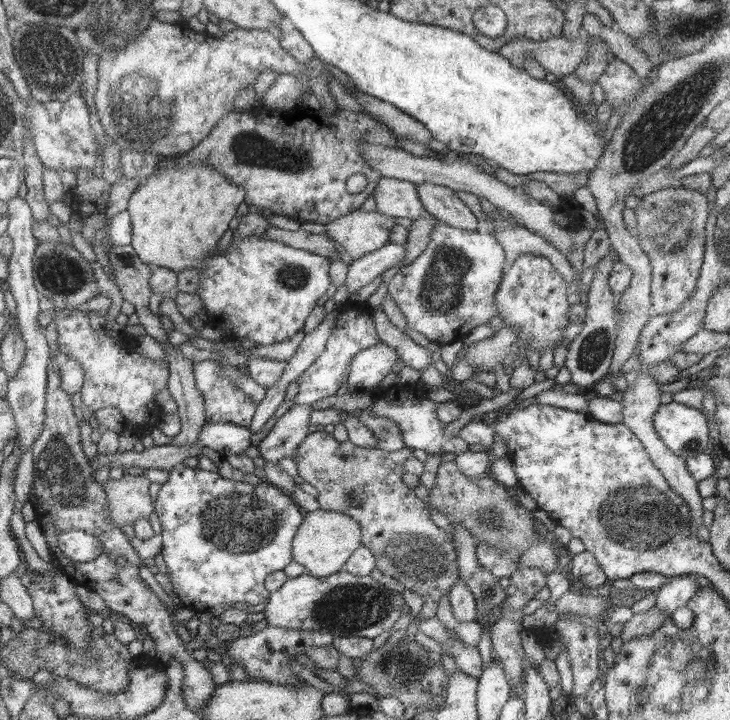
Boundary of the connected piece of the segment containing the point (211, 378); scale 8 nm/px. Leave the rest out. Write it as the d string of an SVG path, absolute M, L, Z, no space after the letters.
M209 360L193 363L194 377L196 378L196 388L204 397L206 423L234 423L249 427L256 416L257 403L253 401L232 382L229 374L220 366L219 363Z

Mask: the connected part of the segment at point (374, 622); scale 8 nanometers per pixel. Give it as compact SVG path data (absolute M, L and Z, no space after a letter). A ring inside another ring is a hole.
M341 570L327 578L315 578L313 575L303 574L289 579L277 592L272 592L264 608L264 617L269 626L288 630L322 630L334 637L358 636L375 639L383 632L394 626L399 618L406 614L406 602L403 594L384 587L372 576L360 577Z

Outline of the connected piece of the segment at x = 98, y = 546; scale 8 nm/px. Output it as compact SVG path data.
M67 530L58 536L60 550L77 565L92 564L102 554L102 541L97 536L81 530Z

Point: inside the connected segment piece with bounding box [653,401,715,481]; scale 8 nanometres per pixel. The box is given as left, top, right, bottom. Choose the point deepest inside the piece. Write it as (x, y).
(684, 430)

